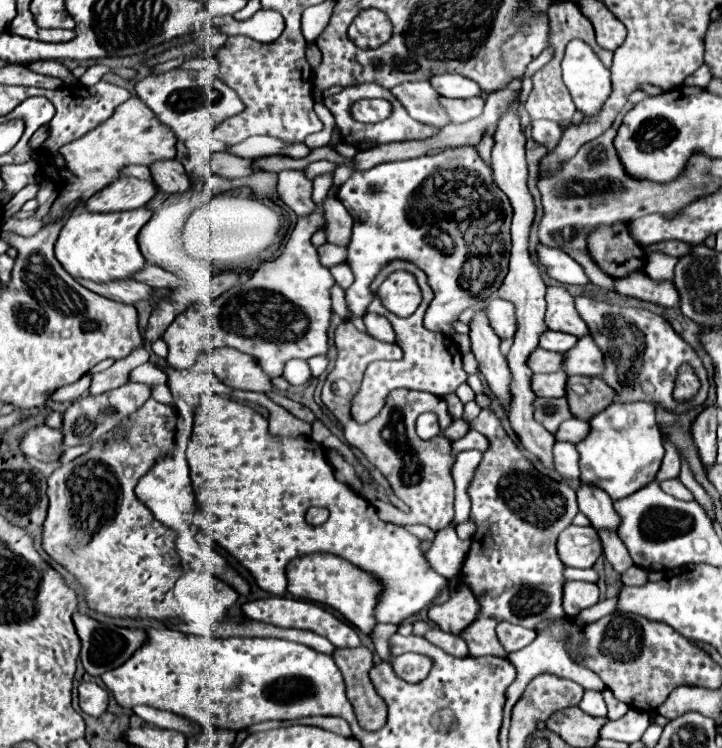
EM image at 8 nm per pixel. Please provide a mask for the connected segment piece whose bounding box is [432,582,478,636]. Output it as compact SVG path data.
M461 582L450 594L449 601L445 604L432 606L432 622L440 626L444 632L460 634L462 628L466 628L472 622L472 616L476 618L478 602L471 590Z

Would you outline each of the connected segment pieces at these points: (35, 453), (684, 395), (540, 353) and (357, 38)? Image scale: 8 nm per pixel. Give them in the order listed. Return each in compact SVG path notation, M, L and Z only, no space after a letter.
M46 424L34 426L24 432L20 440L20 450L28 458L36 458L42 462L54 462L62 454L62 432Z
M684 364L684 368L680 368L680 372L676 376L676 388L674 388L676 402L690 402L698 388L700 388L700 380L698 380L696 372L692 372L692 368L688 368Z
M536 348L536 352L528 356L528 368L532 372L558 372L562 370L562 360L564 360L564 354Z
M374 8L362 10L354 18L348 30L350 40L360 48L378 48L390 38L390 34L392 34L392 24L388 16Z

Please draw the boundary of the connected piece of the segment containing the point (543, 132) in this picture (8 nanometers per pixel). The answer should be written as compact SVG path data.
M550 120L532 122L532 138L538 144L544 144L548 150L554 148L554 144L558 144L560 136L562 136L562 126L558 122L550 122Z

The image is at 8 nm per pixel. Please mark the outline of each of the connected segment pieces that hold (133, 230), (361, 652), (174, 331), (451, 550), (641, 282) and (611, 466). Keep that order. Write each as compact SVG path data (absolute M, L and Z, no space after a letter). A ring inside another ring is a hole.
M136 208L128 212L76 212L70 216L60 230L56 242L56 258L64 270L74 278L88 278L94 282L124 280L132 278L134 272L142 270L146 260L138 248L136 236L140 228L150 220L152 212L148 208Z
M366 646L336 648L332 652L332 658L336 660L336 666L344 676L346 694L350 704L354 706L358 724L370 732L380 730L386 722L386 704L376 694L368 678L368 670L374 664L372 652Z
M316 176L312 198L318 208L310 216L298 220L278 258L262 262L244 284L220 296L214 306L192 304L184 310L184 314L176 316L162 336L162 340L168 344L166 362L170 366L190 368L190 360L194 360L198 352L232 346L256 358L264 372L274 378L282 374L286 360L308 360L328 350L326 330L330 326L330 288L334 278L330 270L320 264L316 248L310 244L310 236L324 226L320 204L330 186L332 176Z
M448 526L440 530L440 534L434 538L432 548L426 552L426 560L438 574L446 578L456 578L460 574L468 546L470 540L460 540L454 526Z
M632 272L632 276L624 276L624 280L616 280L614 286L620 294L654 302L654 304L662 304L668 308L674 308L680 302L672 280L656 282L646 272Z
M648 402L616 404L588 420L590 432L576 444L580 454L580 482L602 488L612 500L622 500L654 480L662 456L662 436L654 420L654 406Z

